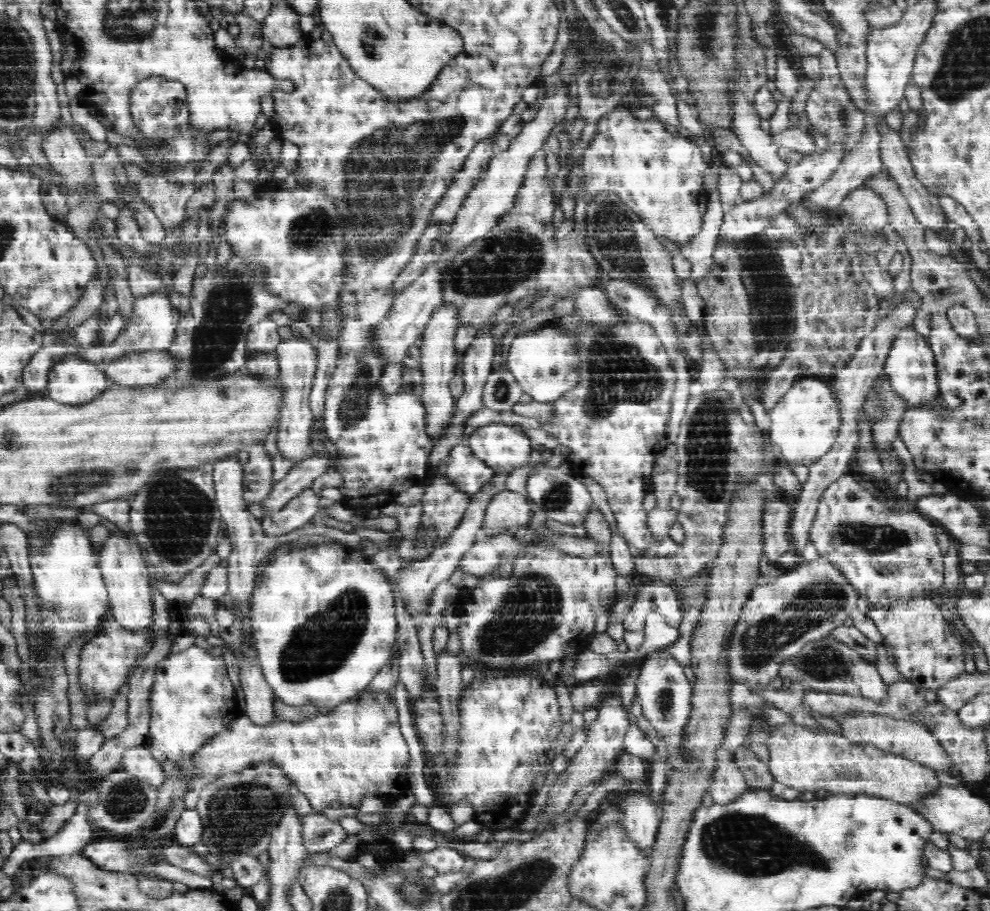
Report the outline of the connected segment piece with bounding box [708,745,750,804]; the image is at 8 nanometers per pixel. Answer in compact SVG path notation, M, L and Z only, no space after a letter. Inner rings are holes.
M722 745L716 750L716 768L709 787L710 796L716 804L728 804L750 789L746 778L736 765L734 755Z

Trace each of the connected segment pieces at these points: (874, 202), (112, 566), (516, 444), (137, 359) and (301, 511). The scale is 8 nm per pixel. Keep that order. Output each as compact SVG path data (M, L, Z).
M862 187L850 192L840 203L843 212L858 226L880 231L891 226L889 206L870 187Z
M109 536L104 550L99 550L99 567L107 588L109 612L114 620L128 632L137 632L150 627L153 615L153 590L150 589L149 569L144 566L140 547L128 536Z
M486 424L472 432L467 444L476 458L485 462L494 472L510 474L524 468L534 455L531 440L510 424Z
M139 351L105 362L101 368L116 384L148 386L170 379L176 364L178 359L168 351Z
M312 487L305 488L296 498L290 499L282 510L261 519L264 534L274 537L308 524L318 514L321 504Z

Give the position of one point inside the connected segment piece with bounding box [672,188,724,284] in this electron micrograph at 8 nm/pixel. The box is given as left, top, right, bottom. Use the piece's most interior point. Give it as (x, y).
(699, 251)

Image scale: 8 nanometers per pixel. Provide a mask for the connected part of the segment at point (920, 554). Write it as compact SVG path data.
M854 474L838 477L818 500L817 512L809 535L810 541L818 548L820 556L842 571L842 575L858 590L860 597L866 597L870 606L888 606L900 598L930 598L928 594L943 586L945 581L943 555L936 541L935 525L926 520L918 511L894 511L864 489Z

